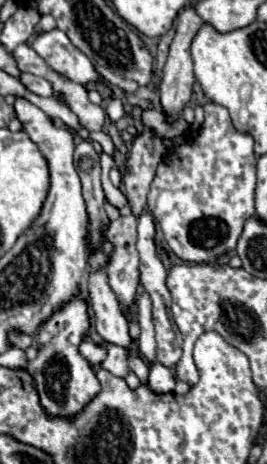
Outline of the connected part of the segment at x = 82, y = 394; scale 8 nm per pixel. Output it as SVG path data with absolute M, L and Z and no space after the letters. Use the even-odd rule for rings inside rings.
M78 294L38 328L40 350L38 356L28 362L26 370L36 382L40 404L48 410L48 416L74 418L100 392L100 382L96 380L96 374L92 372L88 360L82 358L78 352L78 344L86 338L88 326L90 322L86 300Z

